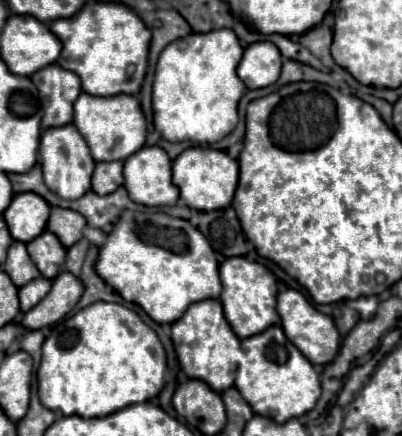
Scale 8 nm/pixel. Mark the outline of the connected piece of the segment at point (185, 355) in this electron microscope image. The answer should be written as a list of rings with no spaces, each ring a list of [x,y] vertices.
[[[205,299],[205,301],[193,303],[183,313],[183,317],[173,323],[171,339],[177,351],[181,369],[187,373],[189,379],[201,379],[203,383],[209,383],[209,387],[213,387],[213,391],[217,393],[235,387],[237,369],[245,359],[245,353],[241,349],[243,339],[239,339],[229,327],[219,299]]]

